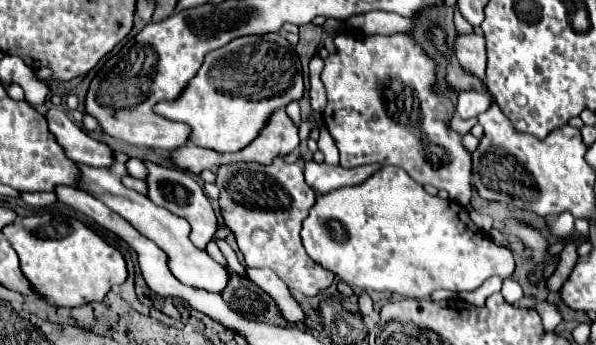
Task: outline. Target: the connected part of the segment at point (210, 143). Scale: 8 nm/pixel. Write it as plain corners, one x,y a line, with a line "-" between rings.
269,32
263,36
235,38
227,46
209,52
199,74
189,82
179,100
159,102
155,112
189,124
193,128
191,142
197,146
217,152
237,152
259,136
275,110
301,100
303,92
303,68
295,46
281,34

